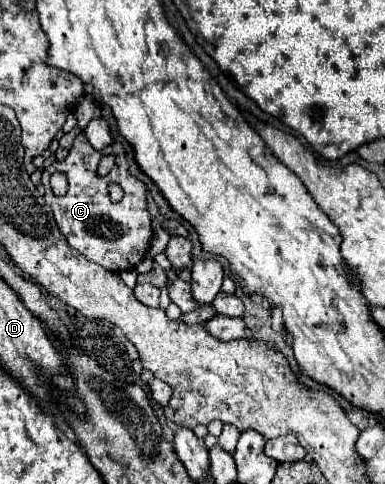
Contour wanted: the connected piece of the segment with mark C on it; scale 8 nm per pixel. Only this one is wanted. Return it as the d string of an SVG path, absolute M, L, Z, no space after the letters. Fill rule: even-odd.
M78 134L70 148L70 154L62 162L56 160L48 168L44 168L42 184L46 186L44 200L52 208L56 224L66 236L68 244L82 256L86 256L90 262L112 272L122 272L128 268L136 268L136 264L144 260L152 238L152 218L148 212L146 184L130 174L126 150L120 142L114 142L114 154L116 154L114 170L106 176L100 176L98 162L104 156L104 152L92 148L86 136ZM54 172L64 172L68 176L70 188L64 196L56 196L50 188L50 176ZM110 182L118 182L124 190L124 198L118 204L110 202L108 198Z

